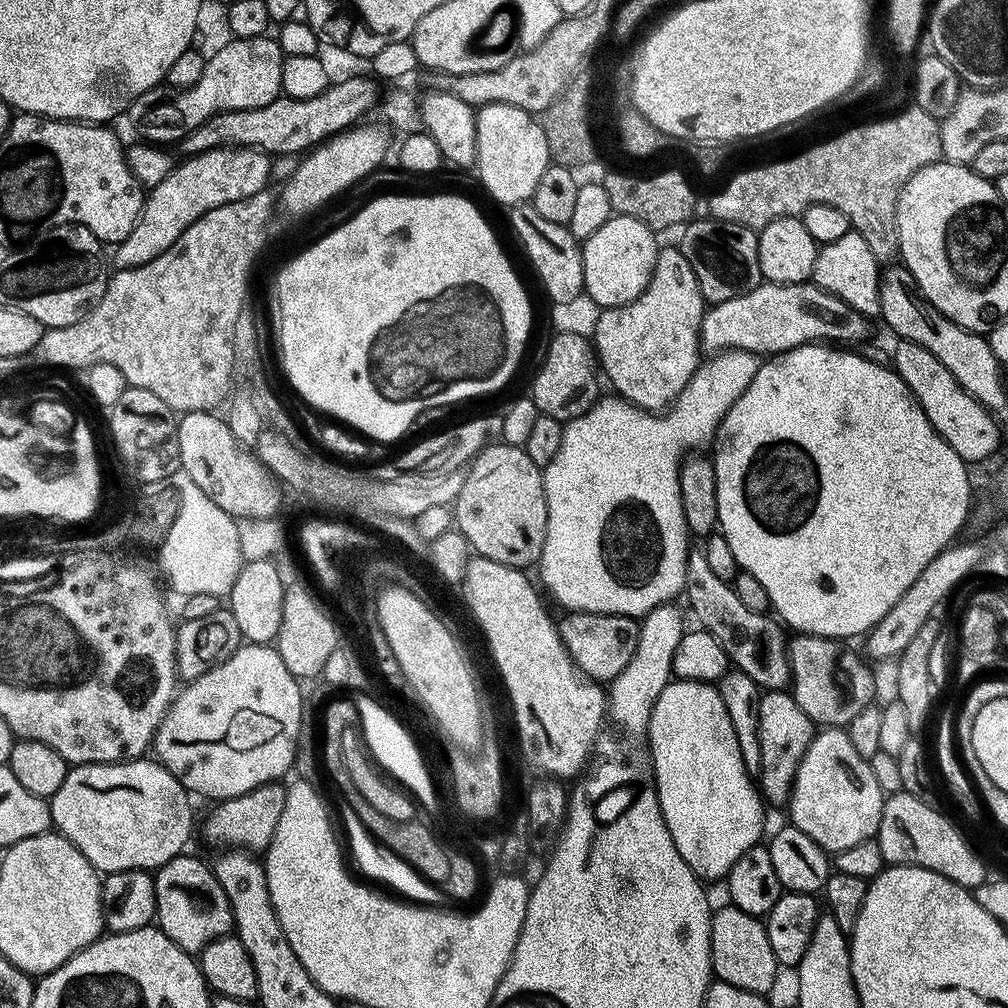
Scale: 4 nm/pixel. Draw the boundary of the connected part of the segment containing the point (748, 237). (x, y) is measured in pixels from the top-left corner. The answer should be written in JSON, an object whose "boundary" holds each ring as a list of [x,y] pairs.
{"boundary":[[[692,218],[683,225],[684,237],[678,241],[678,247],[694,270],[705,301],[709,305],[715,305],[730,298],[738,298],[758,287],[762,283],[762,277],[758,262],[757,233],[748,226],[703,219]]]}

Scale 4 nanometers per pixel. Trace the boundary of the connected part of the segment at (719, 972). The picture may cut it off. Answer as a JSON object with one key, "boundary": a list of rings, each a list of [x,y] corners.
{"boundary":[[[731,906],[716,908],[712,914],[712,974],[715,979],[726,982],[730,986],[738,986],[742,990],[750,990],[761,994],[776,984],[776,955],[770,950],[768,929],[763,919],[746,914]]]}

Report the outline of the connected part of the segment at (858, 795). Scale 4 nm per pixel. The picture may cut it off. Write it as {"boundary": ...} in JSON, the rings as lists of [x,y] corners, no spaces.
{"boundary":[[[825,727],[813,735],[806,754],[800,760],[786,808],[792,811],[791,827],[814,838],[814,842],[818,842],[825,852],[835,854],[850,846],[858,846],[858,842],[863,840],[873,839],[879,833],[885,799],[886,793],[878,786],[871,763],[864,760],[858,750],[854,750],[854,742],[848,737],[847,731],[843,727]]]}

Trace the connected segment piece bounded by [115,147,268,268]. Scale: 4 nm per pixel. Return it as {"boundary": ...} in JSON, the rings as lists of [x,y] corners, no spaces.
{"boundary":[[[222,147],[189,156],[183,161],[185,164],[177,163],[168,173],[168,177],[158,187],[151,189],[142,209],[142,222],[137,223],[132,230],[132,235],[127,236],[115,249],[117,265],[120,268],[136,268],[139,264],[150,262],[155,256],[160,255],[161,251],[167,248],[187,225],[204,212],[226,203],[238,202],[244,196],[263,193],[264,175],[268,172],[268,164],[264,160],[267,160],[265,153],[259,150],[229,150],[227,147]]]}

